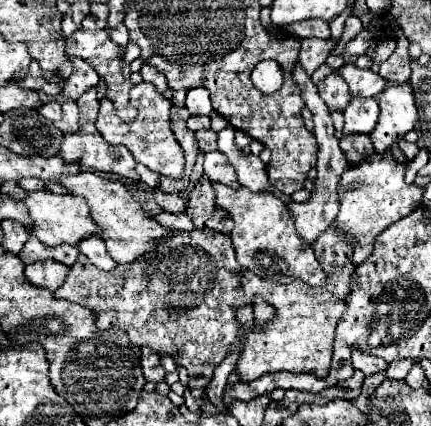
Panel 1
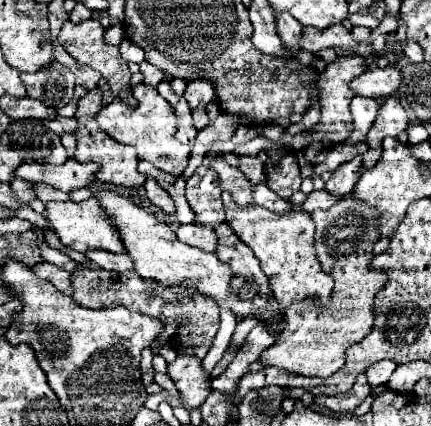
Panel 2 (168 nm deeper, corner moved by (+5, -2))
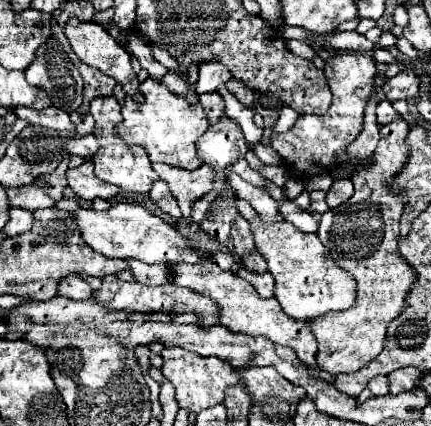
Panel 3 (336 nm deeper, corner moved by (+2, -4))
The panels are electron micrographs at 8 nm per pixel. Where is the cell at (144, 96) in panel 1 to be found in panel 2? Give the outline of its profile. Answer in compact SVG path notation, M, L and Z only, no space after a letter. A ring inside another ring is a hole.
M138 84L134 87L134 98L138 100L138 106L132 108L124 100L114 100L112 104L104 106L100 116L96 118L100 128L114 138L120 144L130 144L138 150L138 156L142 160L152 162L156 168L172 174L172 176L182 176L182 172L188 166L190 158L190 148L184 146L182 142L176 140L176 114L174 108L156 92L156 88L148 84Z

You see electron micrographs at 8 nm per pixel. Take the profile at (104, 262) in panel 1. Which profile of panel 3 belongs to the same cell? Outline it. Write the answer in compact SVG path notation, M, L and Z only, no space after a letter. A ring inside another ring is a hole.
M125 260L127 268L135 274L135 280L147 286L157 286L167 282L167 264L145 264L139 260Z

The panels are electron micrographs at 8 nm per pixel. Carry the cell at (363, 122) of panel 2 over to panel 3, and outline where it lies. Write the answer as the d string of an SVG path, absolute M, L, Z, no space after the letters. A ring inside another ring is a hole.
M379 100L379 104L377 104L377 122L379 124L389 124L395 118L399 118L399 114L391 106L391 102L389 100Z

